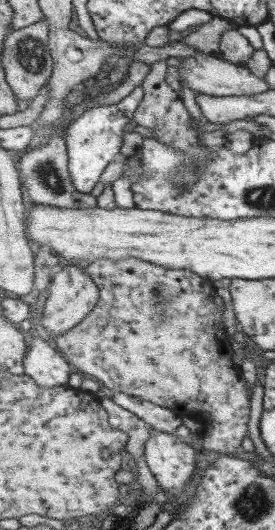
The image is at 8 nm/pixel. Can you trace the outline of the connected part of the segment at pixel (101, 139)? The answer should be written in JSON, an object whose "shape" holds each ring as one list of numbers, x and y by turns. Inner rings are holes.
{"shape":[[140,86,120,104,92,107,70,124,66,134,69,171,73,183,80,192,90,194,96,188,108,164,120,157,122,142,124,142,124,127,132,123,144,96,144,88]]}

